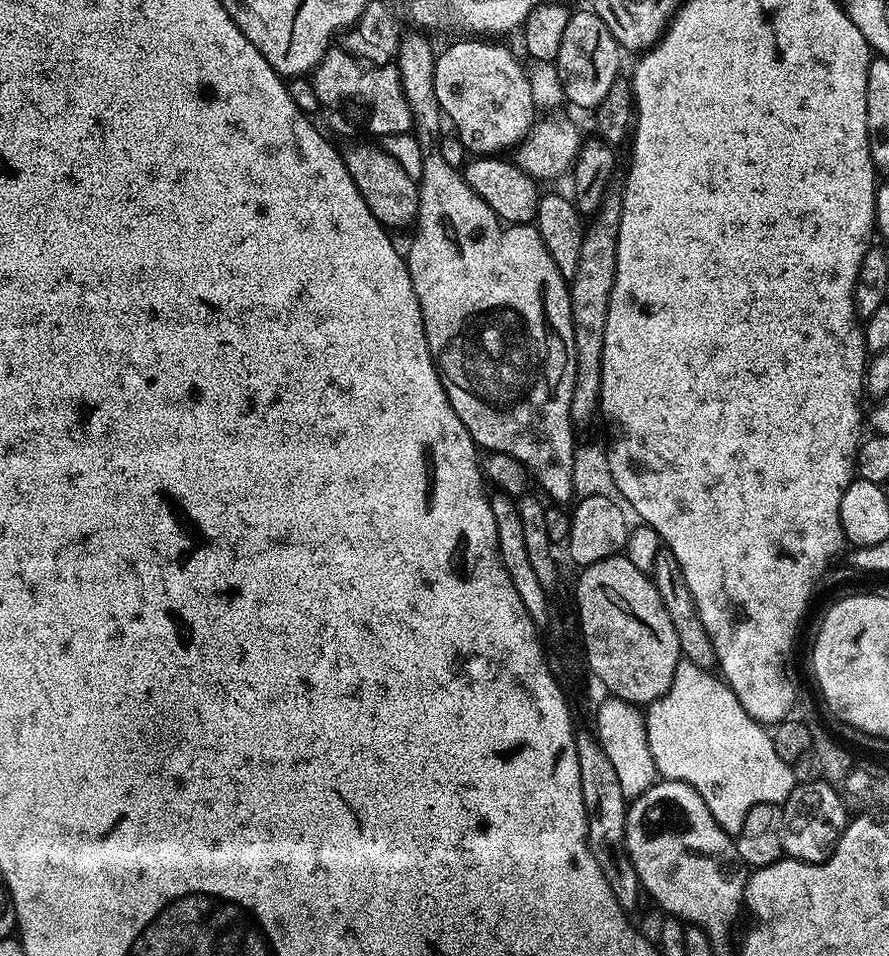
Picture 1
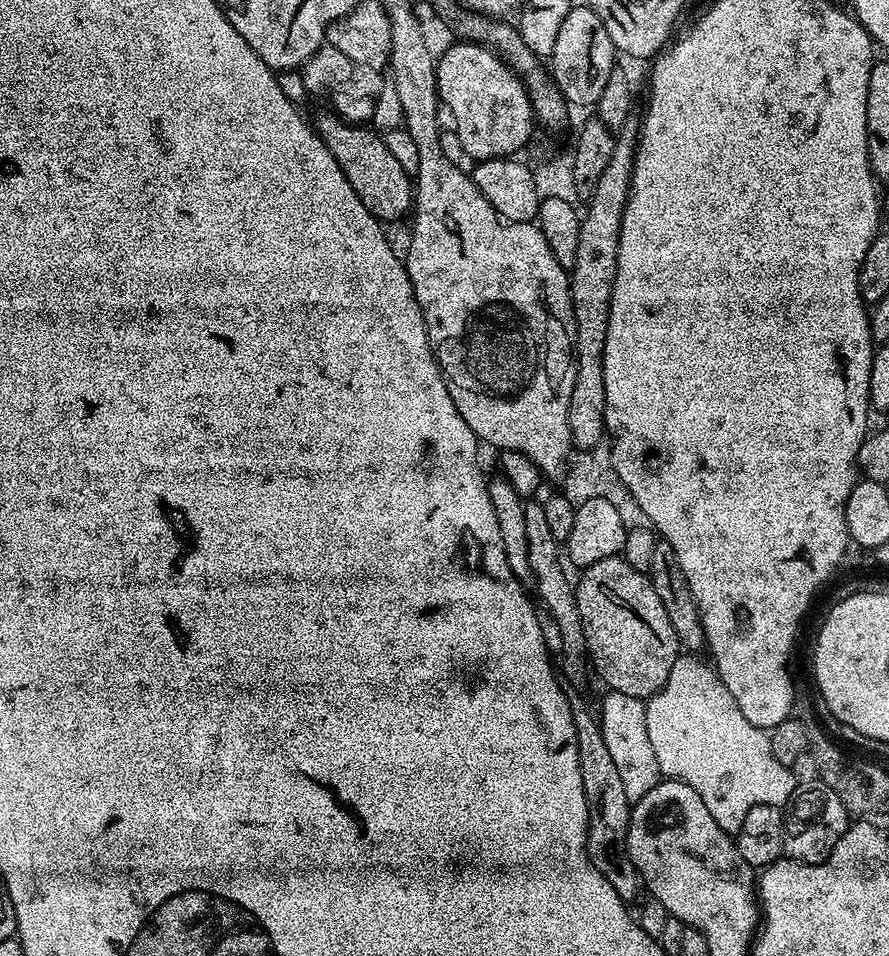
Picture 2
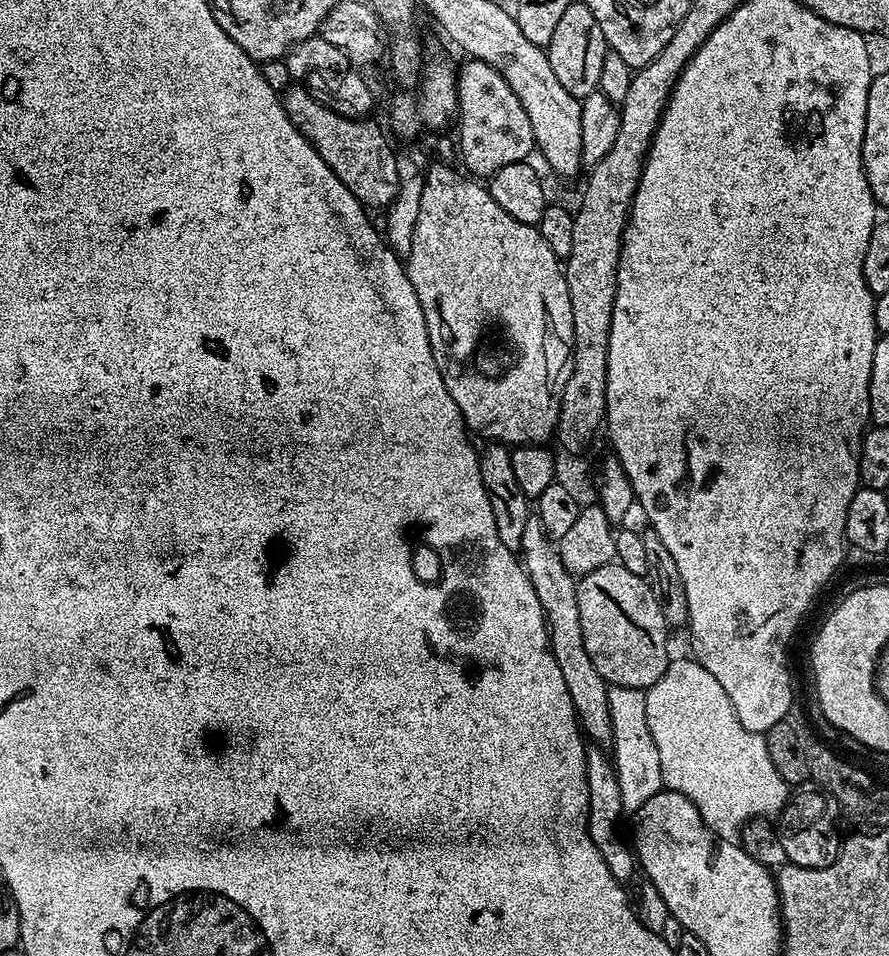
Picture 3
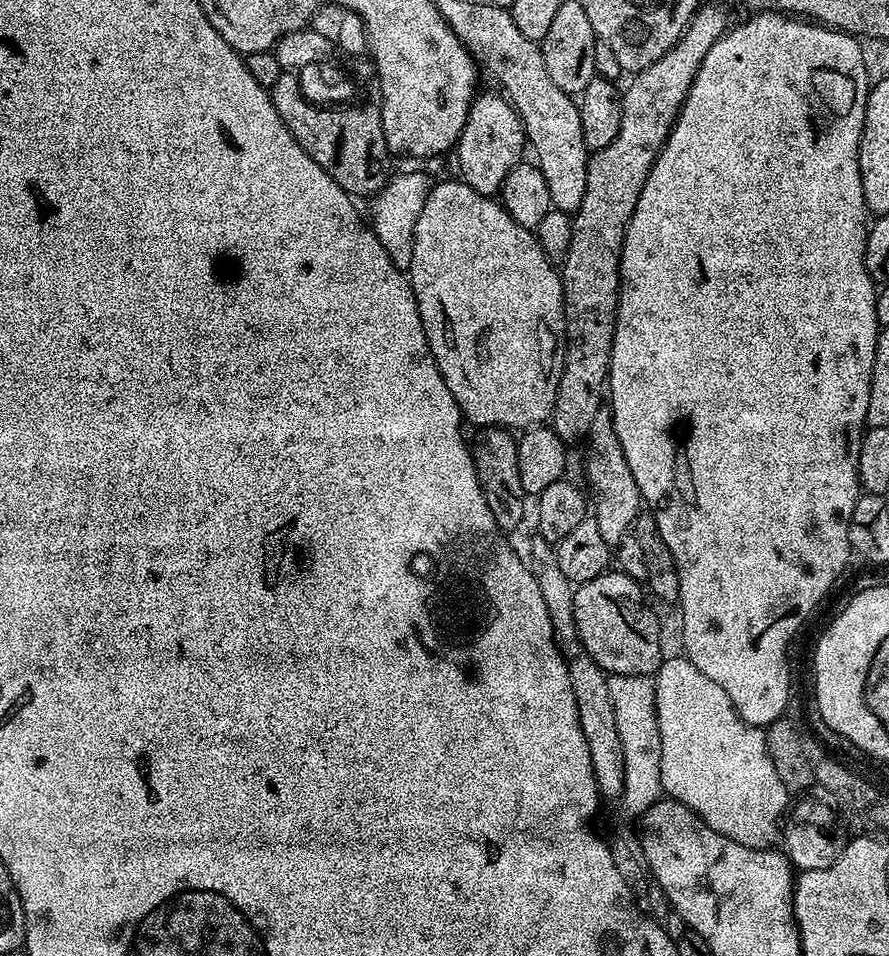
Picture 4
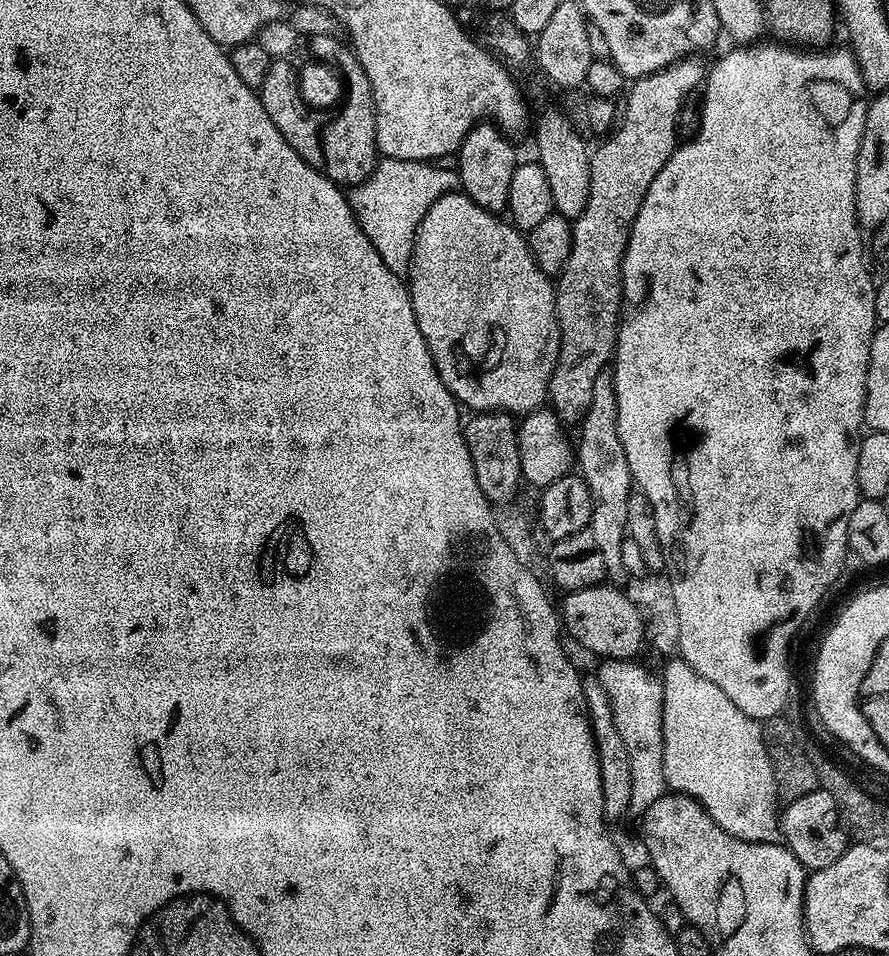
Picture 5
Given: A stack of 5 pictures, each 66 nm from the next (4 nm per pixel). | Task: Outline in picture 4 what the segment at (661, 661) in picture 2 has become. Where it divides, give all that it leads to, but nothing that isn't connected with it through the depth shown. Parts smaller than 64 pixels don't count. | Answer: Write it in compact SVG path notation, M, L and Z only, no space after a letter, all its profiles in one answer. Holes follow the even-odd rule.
M609 570L575 585L574 626L584 650L609 676L652 676L660 668L660 624L644 601L641 581Z

